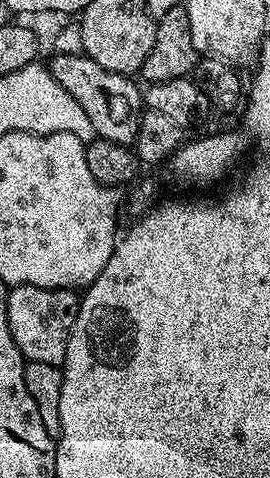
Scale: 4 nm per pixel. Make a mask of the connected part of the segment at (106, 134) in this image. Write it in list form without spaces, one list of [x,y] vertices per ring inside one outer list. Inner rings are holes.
[[[80,52],[53,55],[50,71],[54,79],[86,110],[86,118],[90,118],[90,126],[94,126],[96,136],[102,140],[118,142],[119,144],[135,145],[138,128],[146,111],[144,93],[141,85],[135,84],[132,76],[114,74],[114,70],[105,70]]]

